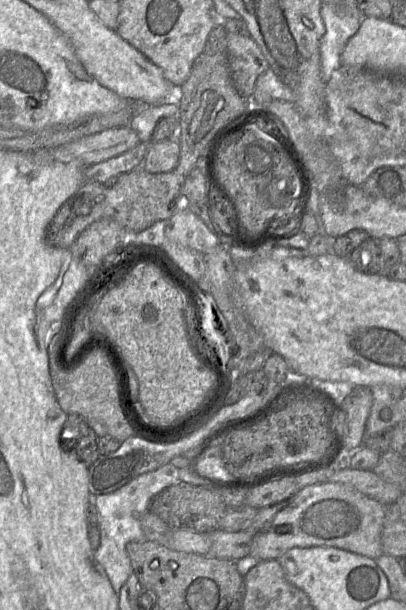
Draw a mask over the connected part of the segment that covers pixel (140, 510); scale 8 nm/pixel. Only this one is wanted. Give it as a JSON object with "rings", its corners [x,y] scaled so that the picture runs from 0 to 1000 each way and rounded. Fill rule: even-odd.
{"rings":[[[468,751],[458,752],[461,762],[453,769],[441,769],[414,759],[379,772],[337,780],[276,808],[227,813],[229,825],[244,843],[241,864],[249,884],[246,895],[232,903],[232,915],[259,934],[288,974],[320,941],[325,941],[320,916],[308,900],[310,892],[360,884],[347,866],[347,849],[367,838],[369,823],[384,810],[404,800],[463,784]]]}

